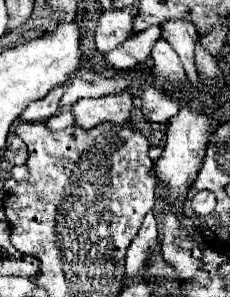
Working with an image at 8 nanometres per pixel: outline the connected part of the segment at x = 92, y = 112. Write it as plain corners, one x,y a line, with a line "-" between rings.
123,90
119,94
107,94
101,98
83,98
75,102
71,108
75,122
81,128
99,126
103,122
127,126
131,122
129,116
131,110
133,110
133,94
129,90

